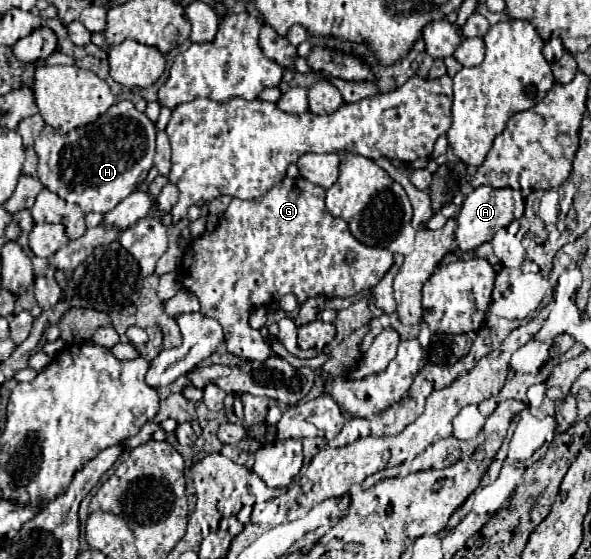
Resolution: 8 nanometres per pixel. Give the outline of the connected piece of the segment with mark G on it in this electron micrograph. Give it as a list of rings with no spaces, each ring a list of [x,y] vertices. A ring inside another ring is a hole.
[[[284,178],[272,190],[268,190],[260,198],[240,200],[234,198],[226,212],[220,216],[220,222],[214,232],[202,234],[192,240],[192,244],[184,252],[182,268],[180,268],[180,284],[194,292],[200,300],[202,314],[216,318],[226,336],[226,348],[230,354],[238,358],[248,358],[256,362],[264,362],[274,356],[272,348],[265,342],[259,330],[249,324],[252,308],[278,302],[284,294],[296,294],[298,302],[304,302],[314,296],[332,296],[346,298],[354,296],[360,290],[374,288],[384,274],[394,264],[394,256],[386,248],[368,248],[360,244],[348,230],[348,224],[342,218],[332,216],[324,206],[324,188],[308,182],[306,178]]]

